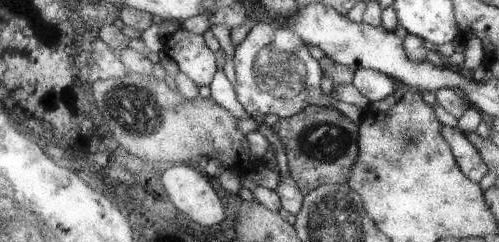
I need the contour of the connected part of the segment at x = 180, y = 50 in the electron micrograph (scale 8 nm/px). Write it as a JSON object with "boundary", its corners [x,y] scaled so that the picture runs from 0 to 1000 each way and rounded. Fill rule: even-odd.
{"boundary":[[[363,107],[327,165],[327,186],[337,236],[397,360],[423,347],[435,264],[431,223],[407,174],[407,145],[383,140],[383,128]]]}

